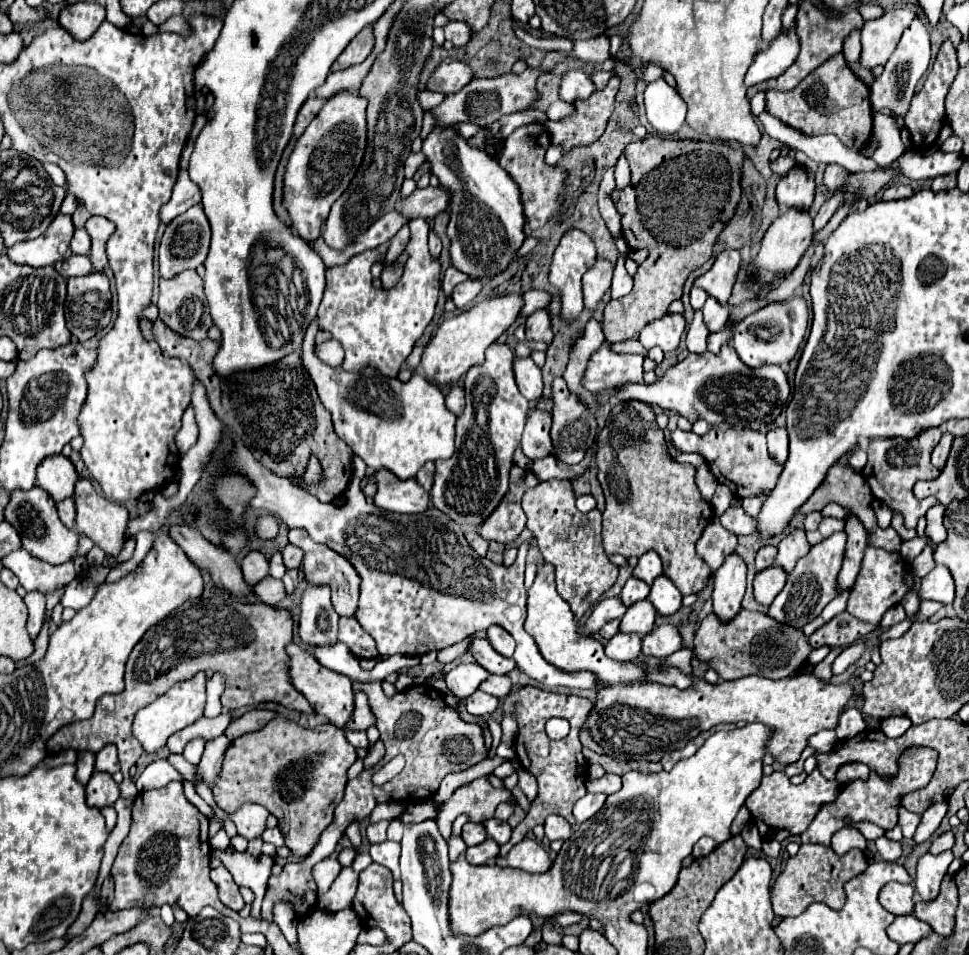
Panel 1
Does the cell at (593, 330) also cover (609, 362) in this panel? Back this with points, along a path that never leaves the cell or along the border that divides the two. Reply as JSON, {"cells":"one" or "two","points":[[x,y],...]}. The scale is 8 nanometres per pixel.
{"cells":"two","points":[[597,394],[588,391],[583,384],[583,380],[590,357],[593,357],[593,354],[607,342]]}

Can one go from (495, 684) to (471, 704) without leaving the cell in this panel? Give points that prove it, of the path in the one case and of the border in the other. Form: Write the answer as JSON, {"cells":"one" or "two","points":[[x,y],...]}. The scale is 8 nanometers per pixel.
{"cells":"two","points":[[479,690],[484,691],[484,693],[488,693],[488,695],[493,695],[494,697],[497,697],[501,702]]}

